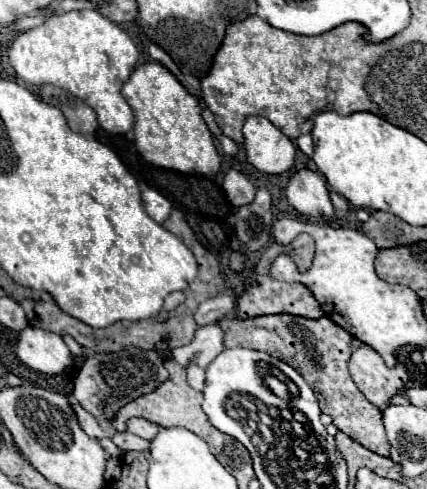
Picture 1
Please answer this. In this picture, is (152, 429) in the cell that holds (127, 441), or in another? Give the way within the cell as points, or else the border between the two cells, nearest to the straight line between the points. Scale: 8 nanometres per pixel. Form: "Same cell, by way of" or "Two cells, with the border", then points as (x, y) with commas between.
Two cells, with the border (127, 430), (129, 432), (132, 432), (134, 435), (137, 435), (142, 439), (147, 439), (151, 442)

